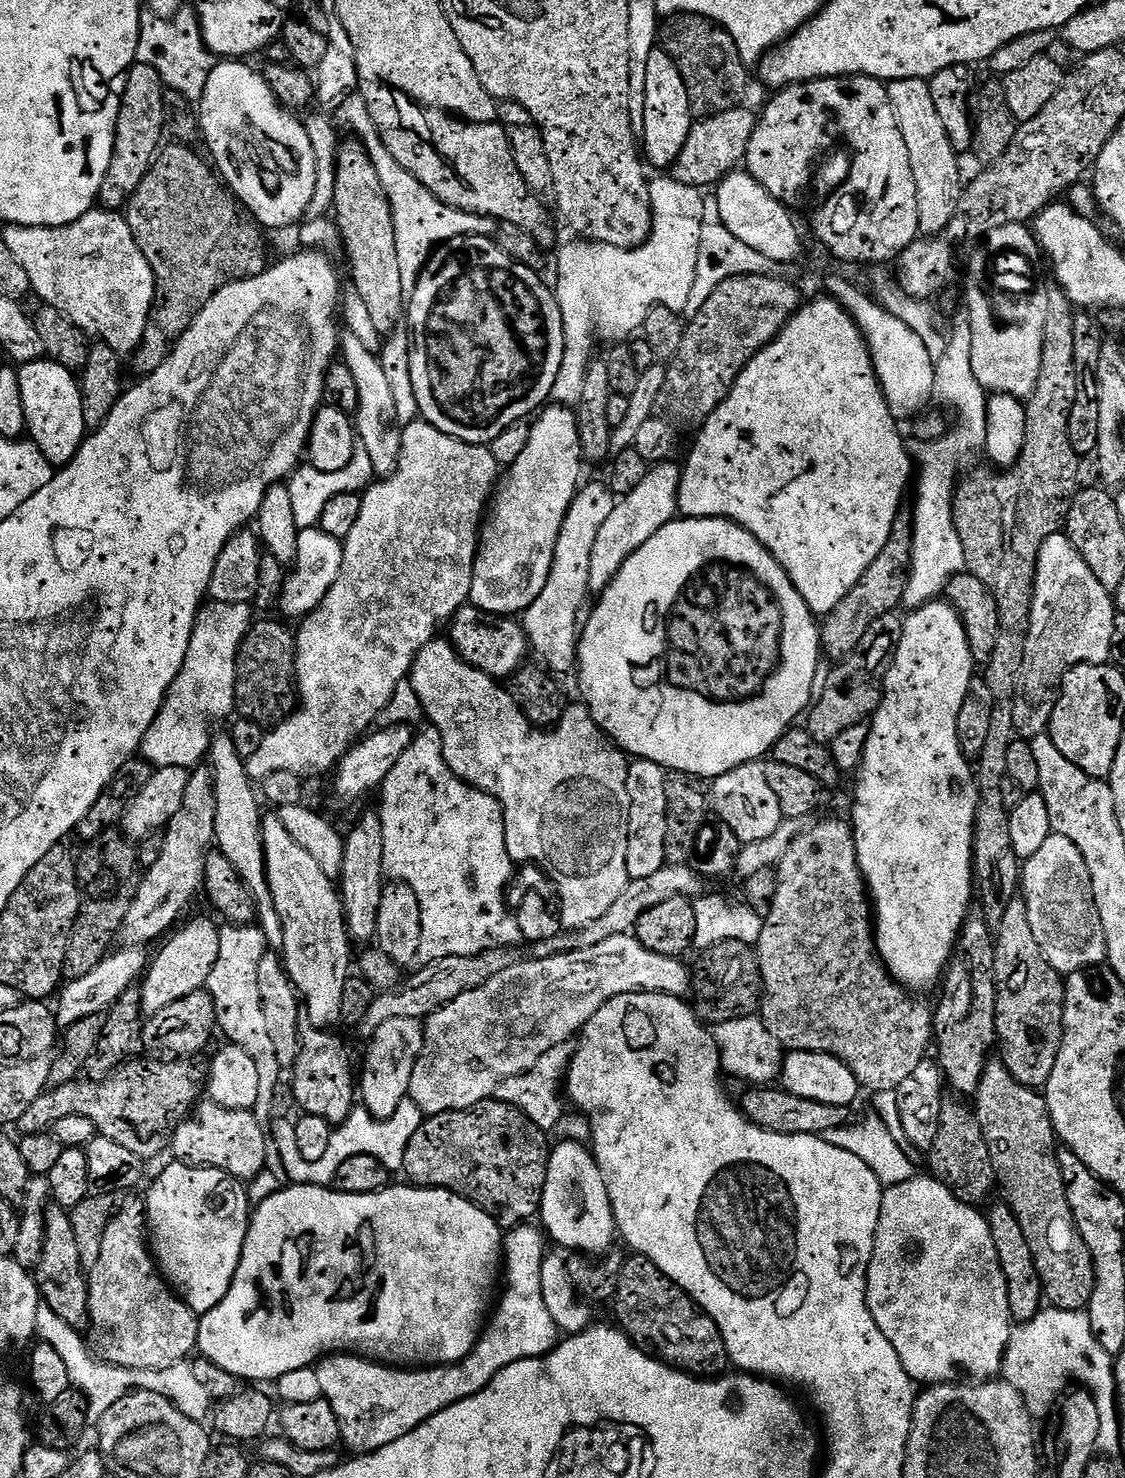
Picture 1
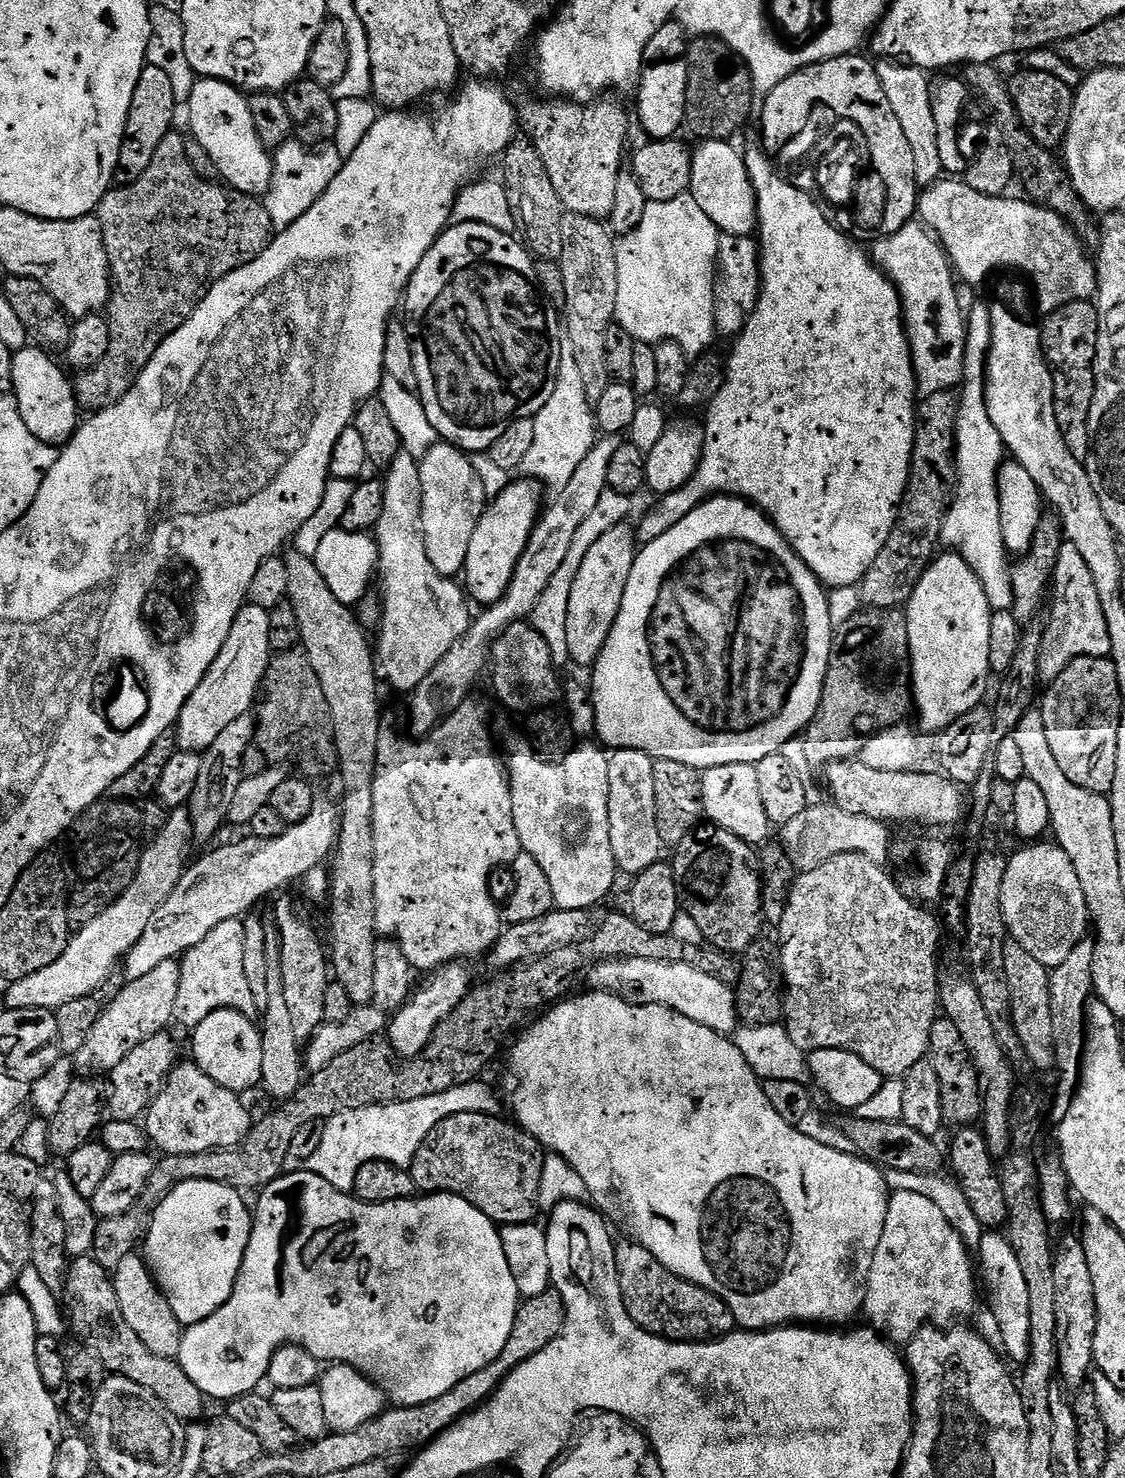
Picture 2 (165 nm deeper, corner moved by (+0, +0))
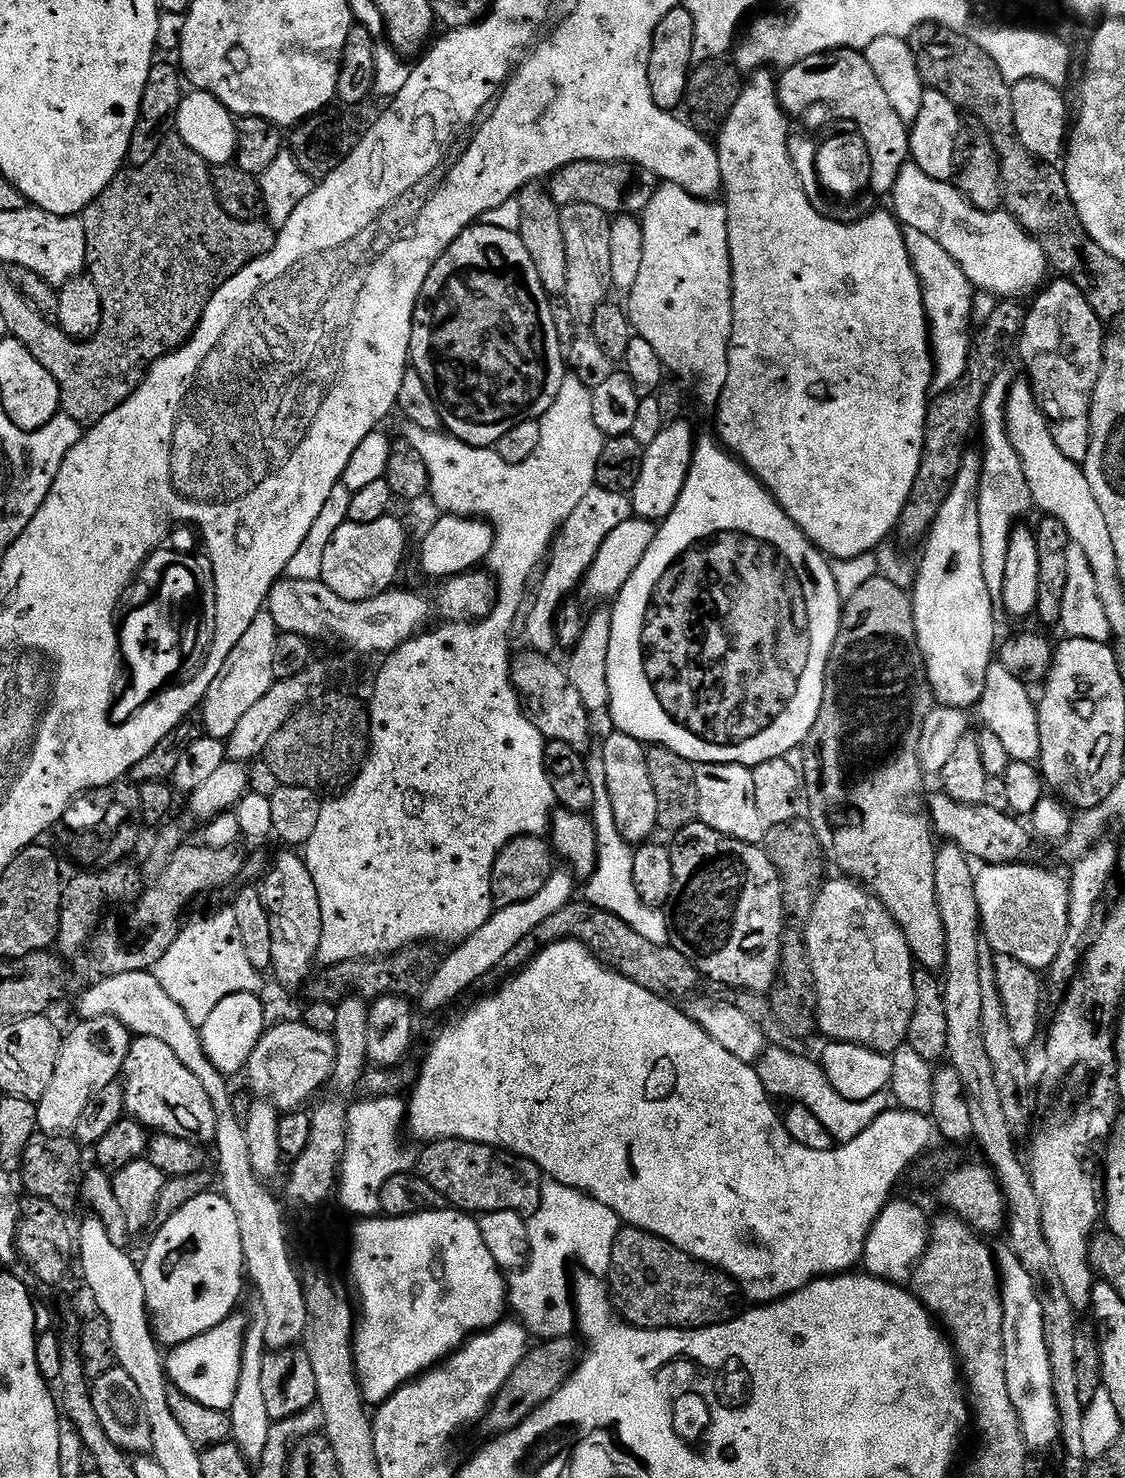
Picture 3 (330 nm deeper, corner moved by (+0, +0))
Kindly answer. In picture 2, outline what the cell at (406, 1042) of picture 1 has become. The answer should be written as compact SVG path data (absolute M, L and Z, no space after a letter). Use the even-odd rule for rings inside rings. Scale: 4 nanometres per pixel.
M453 962L436 969L427 977L424 988L417 987L409 996L408 1002L389 1019L386 1035L399 1056L414 1057L422 1054L434 1034L438 1030L438 1022L446 1019L453 1010L466 998L469 988L473 987L474 979L468 973L469 965L464 962Z

